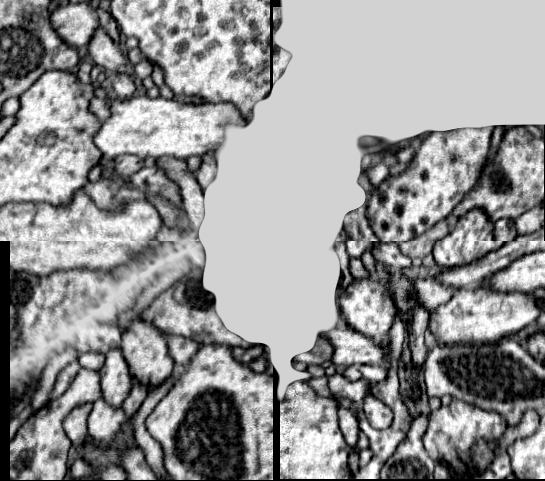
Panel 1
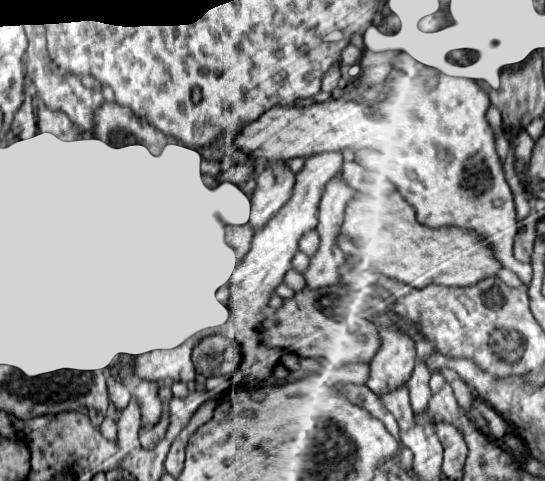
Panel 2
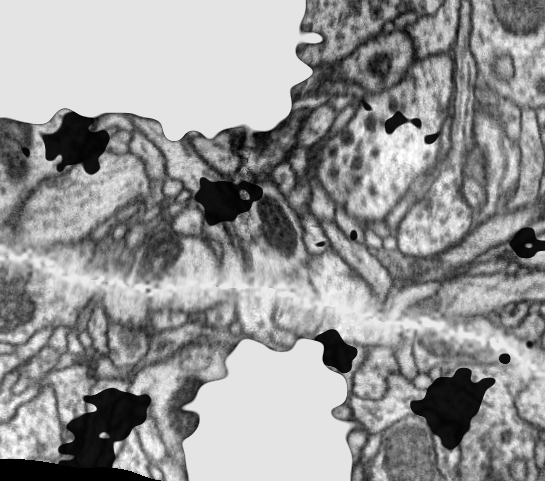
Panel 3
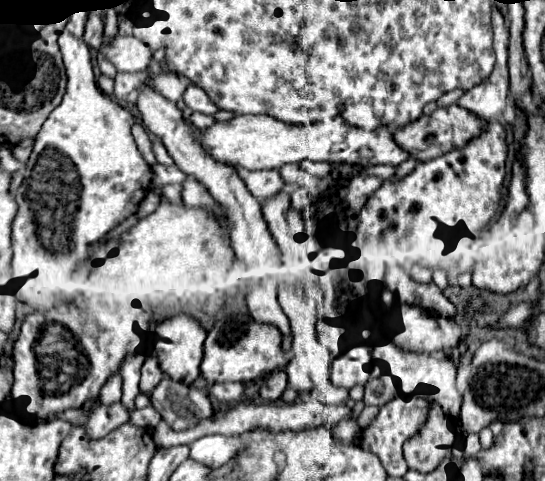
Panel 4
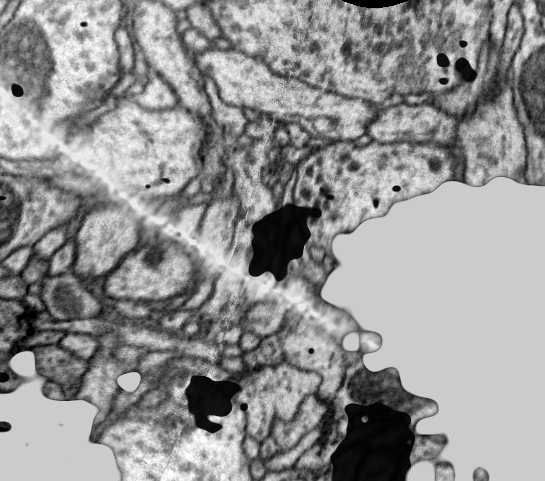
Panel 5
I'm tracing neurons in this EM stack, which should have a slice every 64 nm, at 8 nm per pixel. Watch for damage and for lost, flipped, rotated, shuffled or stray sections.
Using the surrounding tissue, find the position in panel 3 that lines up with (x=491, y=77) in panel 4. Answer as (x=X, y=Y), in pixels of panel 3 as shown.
(x=442, y=12)

